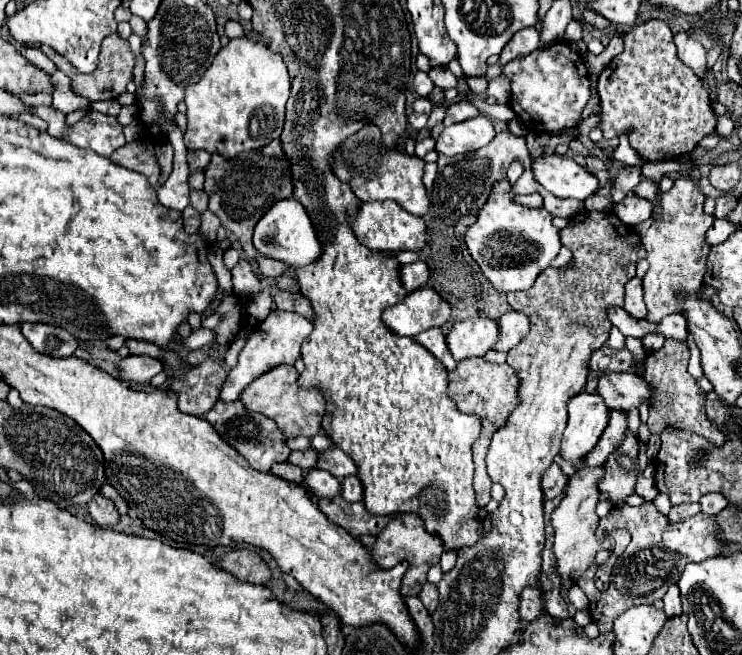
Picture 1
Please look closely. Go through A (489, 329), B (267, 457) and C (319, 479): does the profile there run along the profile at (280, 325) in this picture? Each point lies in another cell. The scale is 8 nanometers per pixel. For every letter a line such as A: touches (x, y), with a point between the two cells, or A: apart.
A: apart
B: touches (227, 401)
C: apart

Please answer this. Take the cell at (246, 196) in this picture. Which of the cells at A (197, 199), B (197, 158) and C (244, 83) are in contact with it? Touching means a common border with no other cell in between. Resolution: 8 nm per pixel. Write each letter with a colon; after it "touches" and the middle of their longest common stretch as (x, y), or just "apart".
A: touches (207, 199)
B: touches (208, 162)
C: touches (244, 151)

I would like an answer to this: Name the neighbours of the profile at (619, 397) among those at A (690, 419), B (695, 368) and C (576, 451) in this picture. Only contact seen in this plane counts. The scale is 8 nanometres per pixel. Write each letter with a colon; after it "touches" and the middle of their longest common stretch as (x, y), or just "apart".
A: touches (648, 386)
B: apart
C: touches (604, 401)

